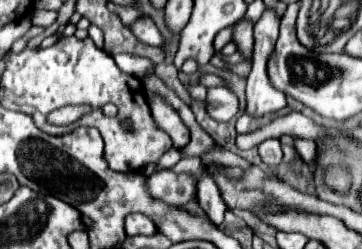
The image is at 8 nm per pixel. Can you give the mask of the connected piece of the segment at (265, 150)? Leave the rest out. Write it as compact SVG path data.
M272 138L272 140L264 140L260 146L258 146L258 152L260 152L260 158L266 166L270 166L274 172L280 168L282 164L282 148L280 148L280 140Z

